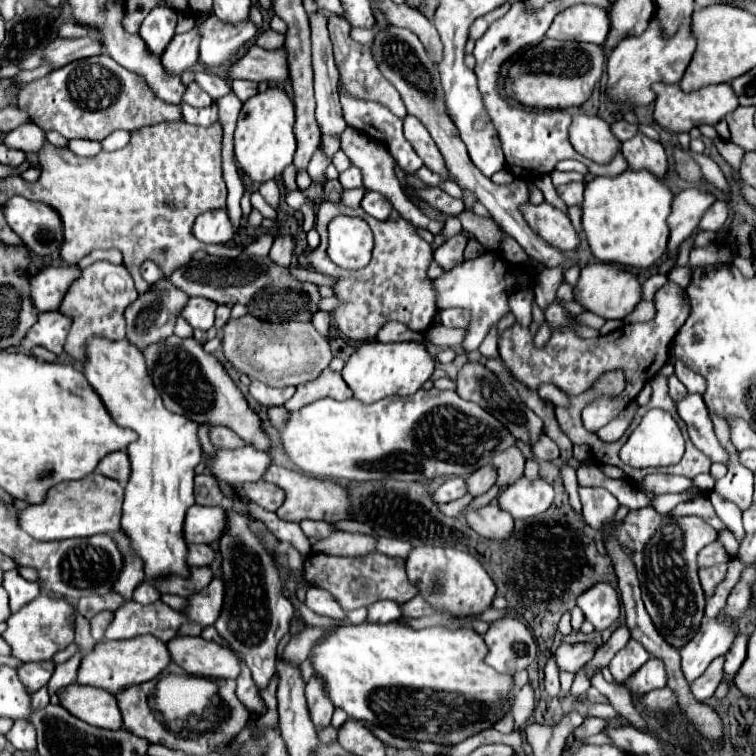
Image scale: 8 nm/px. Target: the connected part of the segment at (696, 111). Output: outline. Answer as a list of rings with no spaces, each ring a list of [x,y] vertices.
[[[655,83],[653,89],[657,91],[657,101],[655,101],[655,119],[659,125],[665,129],[679,133],[679,131],[691,131],[697,125],[715,125],[719,123],[727,113],[733,113],[739,107],[739,99],[733,93],[733,87],[729,83],[719,83],[719,85],[705,85],[697,91],[685,93],[681,91],[679,85],[669,85],[669,83]]]

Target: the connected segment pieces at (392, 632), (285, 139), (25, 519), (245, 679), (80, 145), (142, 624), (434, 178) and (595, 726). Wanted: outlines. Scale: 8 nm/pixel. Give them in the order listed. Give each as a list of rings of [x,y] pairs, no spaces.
[[[365,621],[361,625],[347,623],[331,629],[319,645],[315,643],[311,647],[309,661],[313,665],[313,673],[325,683],[325,695],[349,717],[367,721],[403,739],[459,743],[477,731],[491,727],[509,707],[509,703],[503,703],[499,697],[511,693],[513,679],[487,667],[483,663],[485,655],[487,647],[483,637],[471,627],[455,631],[447,627],[413,629],[401,621],[391,621],[387,625]]]
[[[271,87],[265,93],[257,93],[243,103],[235,127],[233,151],[241,171],[251,181],[265,183],[269,179],[277,179],[285,171],[285,167],[293,163],[293,153],[295,153],[293,123],[295,123],[293,101],[279,87]]]
[[[91,473],[79,481],[63,481],[47,491],[43,503],[27,505],[17,513],[19,527],[35,541],[61,541],[73,537],[91,537],[97,533],[113,533],[119,527],[123,503],[123,487],[101,475]]]
[[[243,665],[241,679],[237,679],[237,697],[245,703],[245,707],[249,707],[249,711],[255,711],[259,715],[263,715],[263,711],[267,711],[267,707],[265,707],[265,703],[259,695],[259,689],[253,683],[253,679],[249,675],[249,669],[245,665]]]
[[[69,141],[69,149],[79,157],[93,157],[101,151],[99,141]]]
[[[157,601],[141,607],[139,603],[127,603],[115,611],[115,619],[105,633],[105,639],[133,639],[139,635],[157,635],[165,633],[165,643],[175,637],[181,625],[181,613],[173,611],[165,603]]]
[[[427,167],[417,169],[413,175],[415,175],[415,177],[419,177],[425,185],[437,185],[437,183],[441,181],[441,177],[439,177],[439,175],[433,175],[433,171],[429,171]]]
[[[587,717],[579,727],[575,727],[575,739],[583,739],[583,737],[589,737],[589,735],[597,735],[605,729],[605,721],[599,719],[599,717]]]

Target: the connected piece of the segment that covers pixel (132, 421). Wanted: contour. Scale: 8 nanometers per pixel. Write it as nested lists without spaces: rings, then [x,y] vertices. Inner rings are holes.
[[[89,339],[87,345],[87,363],[83,369],[87,381],[91,387],[99,393],[103,399],[107,411],[111,417],[123,425],[129,427],[137,433],[137,441],[133,441],[127,447],[127,455],[131,461],[131,477],[125,487],[125,503],[123,503],[123,519],[121,527],[129,531],[129,537],[133,539],[133,549],[137,555],[145,559],[145,575],[147,581],[153,581],[159,575],[167,573],[177,573],[177,575],[187,575],[189,567],[185,567],[185,541],[181,539],[181,527],[185,519],[185,511],[189,505],[195,503],[193,499],[193,469],[195,465],[203,459],[203,449],[199,443],[199,425],[193,423],[191,419],[185,419],[183,415],[171,413],[165,405],[161,395],[157,393],[149,373],[147,373],[147,363],[141,351],[137,347],[129,347],[129,343],[123,341],[109,341],[109,339]]]

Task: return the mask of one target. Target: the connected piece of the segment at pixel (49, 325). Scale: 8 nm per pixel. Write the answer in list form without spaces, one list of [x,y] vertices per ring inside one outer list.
[[[47,311],[37,315],[37,323],[27,331],[25,339],[31,341],[31,345],[45,347],[59,355],[63,351],[65,337],[69,333],[69,319],[61,315],[59,311]]]

